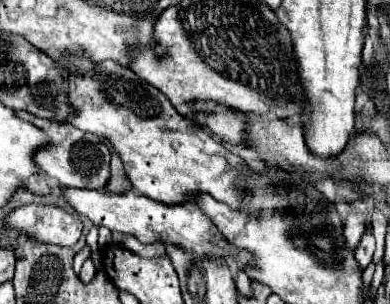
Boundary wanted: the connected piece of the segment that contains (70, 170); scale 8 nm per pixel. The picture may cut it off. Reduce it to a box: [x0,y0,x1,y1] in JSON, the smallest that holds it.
[18,111,110,189]

